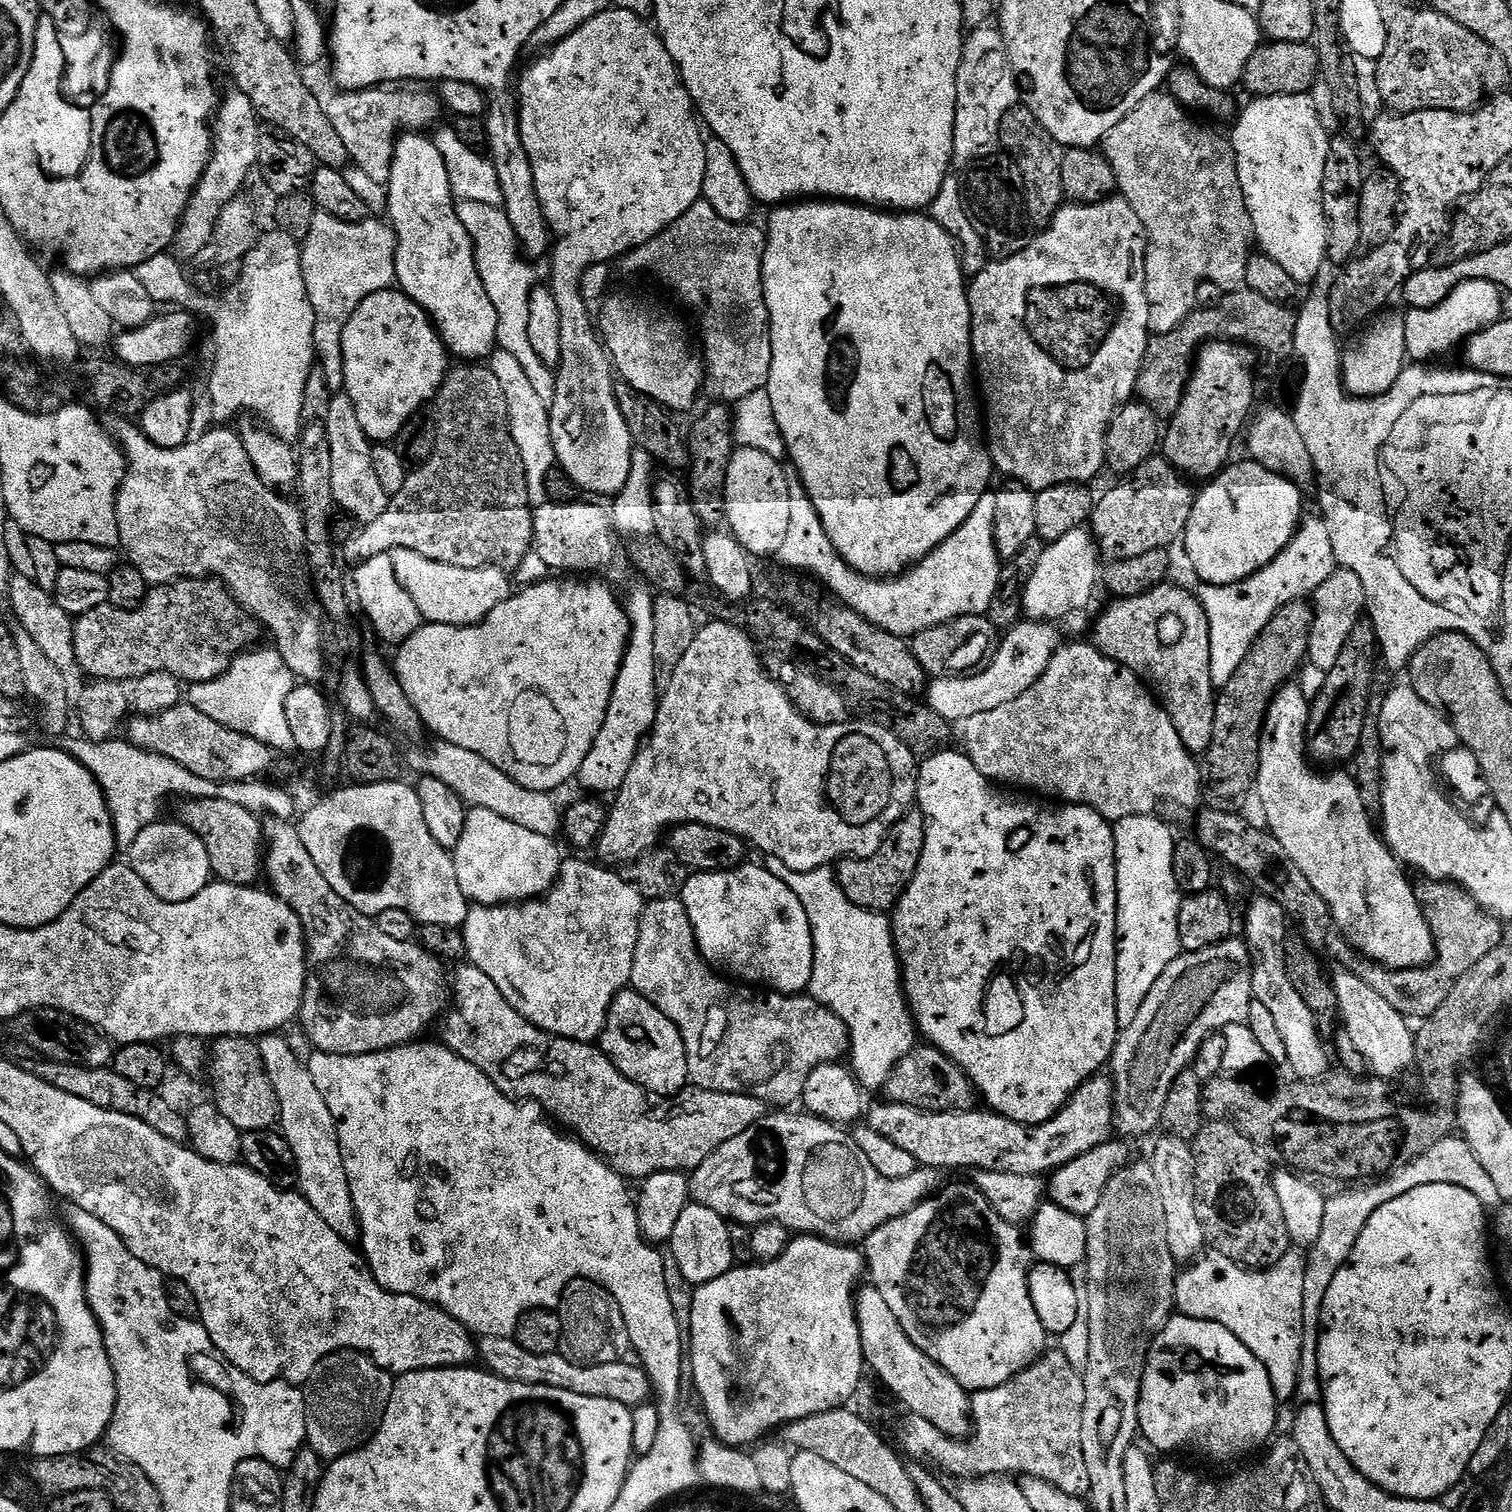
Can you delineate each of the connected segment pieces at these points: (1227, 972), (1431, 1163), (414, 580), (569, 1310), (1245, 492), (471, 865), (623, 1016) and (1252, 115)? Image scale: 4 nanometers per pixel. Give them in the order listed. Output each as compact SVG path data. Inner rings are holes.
M1229 938L1206 950L1184 952L1177 960L1170 962L1170 966L1162 970L1162 978L1154 982L1154 990L1146 994L1146 1002L1142 1002L1142 1010L1138 1010L1134 1022L1122 1029L1116 1038L1110 1061L1115 1131L1121 1137L1129 1138L1159 1129L1166 1094L1170 1094L1170 1086L1174 1086L1174 1082L1189 1071L1202 1042L1215 1032L1223 1032L1226 1026L1245 1023L1253 1002L1252 956L1243 939Z
M1456 1134L1442 1138L1442 1142L1434 1142L1434 1146L1426 1150L1426 1154L1414 1158L1396 1172L1390 1172L1375 1182L1353 1187L1356 1188L1353 1192L1340 1192L1337 1196L1329 1195L1325 1199L1322 1230L1307 1253L1306 1286L1302 1286L1302 1358L1298 1366L1298 1386L1295 1395L1300 1404L1319 1404L1324 1399L1318 1370L1320 1311L1326 1298L1326 1290L1330 1290L1330 1282L1334 1282L1334 1274L1338 1274L1341 1266L1348 1261L1352 1247L1358 1242L1366 1222L1370 1222L1374 1210L1386 1206L1386 1202L1394 1202L1394 1198L1402 1198L1402 1194L1410 1190L1418 1190L1418 1186L1435 1184L1462 1186L1462 1190L1470 1190L1470 1194L1482 1201L1488 1210L1499 1209L1502 1204L1498 1186L1494 1186L1490 1174L1486 1174L1486 1169L1478 1163L1474 1150L1470 1150L1468 1143Z
M398 548L394 553L394 574L398 582L402 582L402 590L414 598L414 606L418 606L421 617L429 624L483 624L494 606L506 602L514 592L509 573L500 568L446 566L446 562L422 558L422 554L414 554L414 550L405 548Z
M572 1280L560 1295L558 1311L562 1322L558 1351L570 1362L602 1366L606 1362L624 1360L629 1355L632 1343L628 1337L628 1327L622 1318L620 1303L608 1293L604 1285L595 1284L593 1280Z
M1245 459L1245 464L1229 463L1218 476L1213 476L1199 489L1190 514L1190 522L1182 537L1192 568L1206 584L1237 584L1265 568L1294 538L1305 515L1305 493L1287 476L1266 470L1255 460Z
M471 809L466 818L466 830L462 830L462 838L452 852L454 874L458 874L458 886L465 898L476 906L514 904L543 897L555 884L556 875L560 872L562 855L560 856L560 848L556 842L553 837L526 830L526 826L518 826L518 822L510 822L494 814L494 810Z
M631 990L618 993L608 1011L598 1047L622 1075L654 1096L672 1096L689 1087L686 1046L678 1026L642 994Z
M1307 94L1303 96L1262 96L1248 103L1252 104L1246 105L1245 108L1243 105L1242 111L1235 121L1235 124L1237 123L1236 129L1230 133L1230 139L1232 148L1236 151L1236 165L1238 166L1238 178L1242 186L1242 194L1244 195L1246 206L1250 210L1250 218L1256 231L1255 243L1261 253L1278 262L1299 286L1311 285L1318 274L1318 270L1322 270L1322 266L1328 259L1328 219L1324 216L1324 207L1322 206L1322 178L1324 177L1326 158L1330 151L1330 143L1328 144L1330 136L1322 128L1319 115L1315 112L1314 102L1310 100Z

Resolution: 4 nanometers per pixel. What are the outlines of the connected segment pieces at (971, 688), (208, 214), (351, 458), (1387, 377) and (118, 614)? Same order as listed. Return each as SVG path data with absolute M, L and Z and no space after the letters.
M1017 623L1003 633L998 647L979 670L963 676L933 679L926 688L926 703L949 722L963 722L974 718L974 714L998 710L998 706L1006 706L1006 702L1014 702L1014 698L1026 694L1026 690L1042 678L1046 666L1050 666L1050 658L1054 658L1061 646L1060 632L1051 623Z
M232 90L228 97L219 101L214 112L214 119L210 124L212 130L212 157L208 159L206 170L198 182L198 186L192 191L190 202L184 211L184 217L180 219L180 225L172 239L170 252L180 262L195 261L198 254L206 247L206 242L216 229L218 218L222 210L231 200L237 199L248 180L248 175L253 175L257 167L258 138L262 121L256 115L254 106L246 94L238 90Z
M336 394L329 402L329 413L326 421L329 431L330 453L333 454L333 498L335 503L345 508L350 515L361 516L367 522L386 510L389 496L378 483L378 474L374 474L372 465L373 441L362 430L358 422L358 410L347 394Z
M1385 311L1367 325L1364 337L1345 351L1342 356L1344 388L1350 396L1381 396L1398 382L1404 373L1408 351L1406 350L1406 322L1401 313Z
M201 578L155 585L142 606L134 610L118 610L109 603L98 606L75 617L72 634L76 668L84 671L93 681L135 682L151 672L165 672L191 686L205 684L221 676L241 652L249 651L257 643L255 640L262 636L262 629L219 579Z

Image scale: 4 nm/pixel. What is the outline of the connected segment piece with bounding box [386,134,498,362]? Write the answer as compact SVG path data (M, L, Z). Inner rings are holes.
M404 134L396 141L392 155L392 169L386 185L388 189L387 219L396 233L396 284L399 291L414 301L432 319L453 357L461 356L464 362L484 362L497 351L498 310L482 286L476 265L476 246L472 243L466 226L462 226L457 201L451 192L446 162L438 146L424 134Z

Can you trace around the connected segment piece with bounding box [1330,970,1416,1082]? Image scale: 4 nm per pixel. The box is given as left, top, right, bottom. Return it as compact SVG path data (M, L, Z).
M1343 970L1337 973L1336 977L1331 977L1330 983L1337 995L1338 1020L1341 1025L1344 1023L1343 1035L1354 1042L1370 1072L1372 1068L1371 1075L1392 1082L1395 1076L1413 1071L1416 1063L1416 1038L1406 1017L1394 1010L1394 1006L1388 1005L1378 990L1370 990L1370 986L1366 986L1361 978Z

